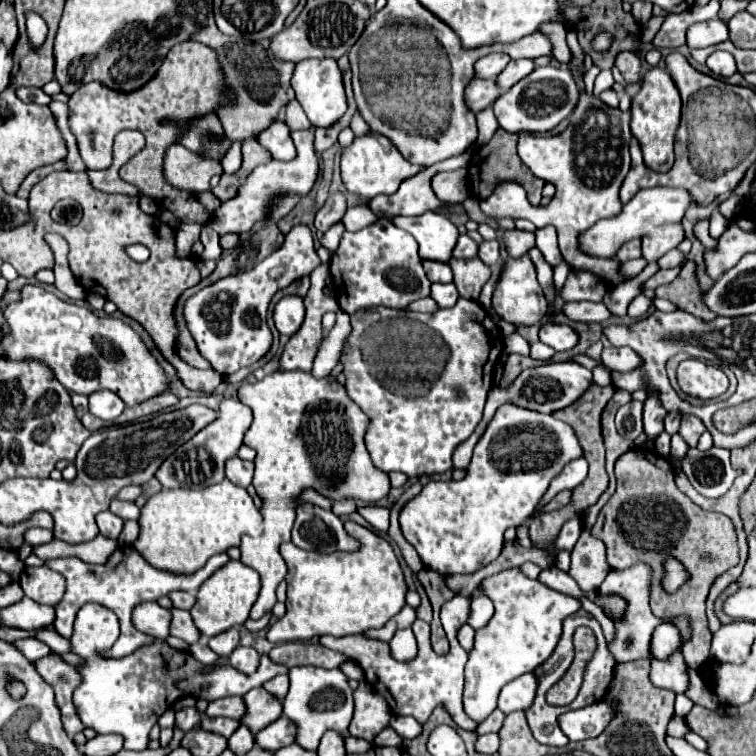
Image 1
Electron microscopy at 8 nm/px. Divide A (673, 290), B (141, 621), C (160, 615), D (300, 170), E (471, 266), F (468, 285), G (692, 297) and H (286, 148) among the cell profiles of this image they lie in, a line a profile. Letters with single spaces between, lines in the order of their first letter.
A G
B C
D
E F
H

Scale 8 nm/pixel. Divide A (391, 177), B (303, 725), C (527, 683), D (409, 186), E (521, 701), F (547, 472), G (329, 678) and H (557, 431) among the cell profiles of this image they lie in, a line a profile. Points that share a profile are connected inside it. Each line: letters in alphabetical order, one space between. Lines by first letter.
A
B G
C E
D
F H

